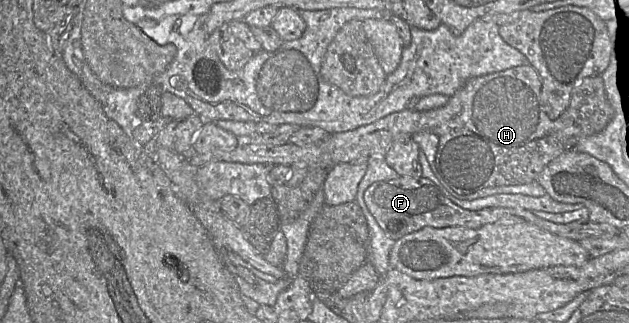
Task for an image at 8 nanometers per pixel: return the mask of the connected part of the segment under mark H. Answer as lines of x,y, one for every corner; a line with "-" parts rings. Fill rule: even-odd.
528,63
469,79
442,107
428,111
406,108
355,130
330,134
313,145
254,146
241,141
232,150
190,152
185,156
194,167
211,161
228,161
330,170
340,163
367,163
372,155
385,156
394,142
424,131
439,137
436,169
443,181
455,195
470,194
488,187
536,181
550,161
573,149
581,137
601,132
612,114
601,76
590,76
573,88
566,110
557,119
550,119
541,105
540,77

